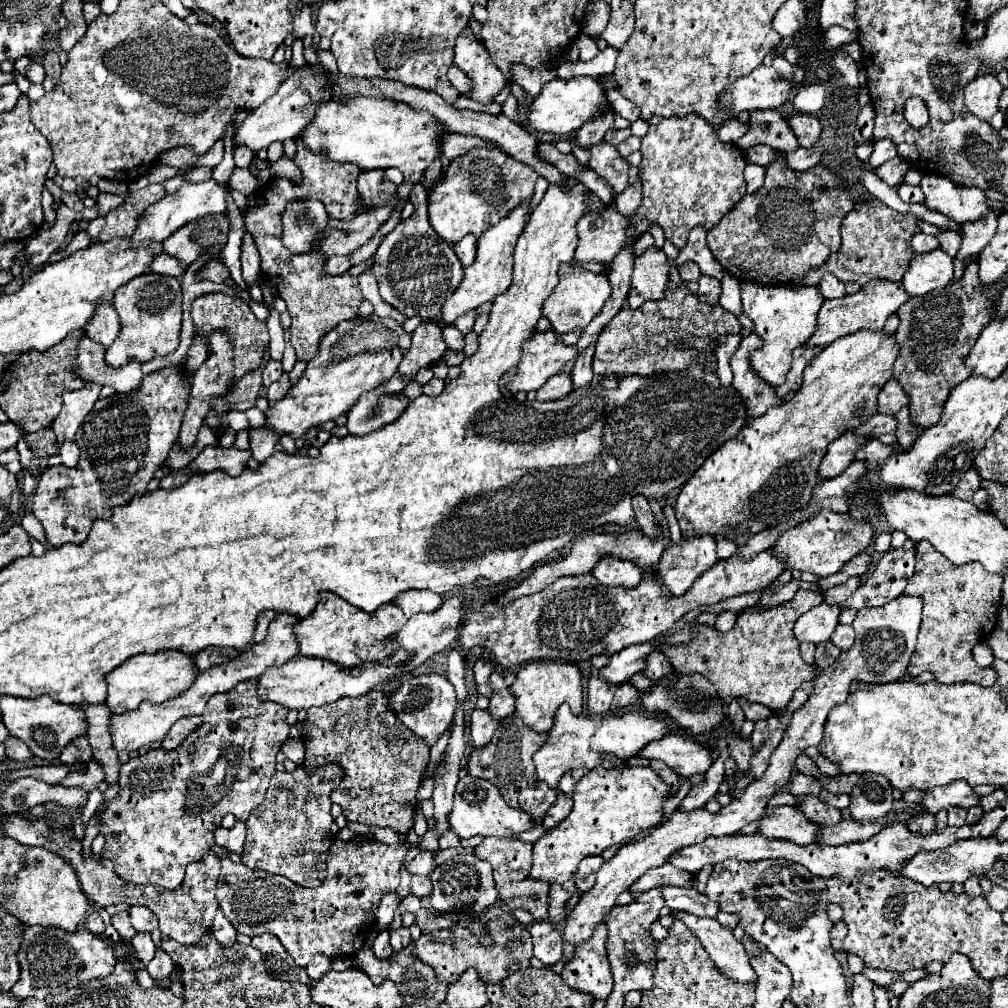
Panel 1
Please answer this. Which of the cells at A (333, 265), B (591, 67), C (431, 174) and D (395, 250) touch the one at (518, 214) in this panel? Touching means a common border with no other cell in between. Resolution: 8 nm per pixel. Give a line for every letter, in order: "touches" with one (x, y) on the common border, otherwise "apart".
A: apart
B: apart
C: apart
D: touches (451, 295)

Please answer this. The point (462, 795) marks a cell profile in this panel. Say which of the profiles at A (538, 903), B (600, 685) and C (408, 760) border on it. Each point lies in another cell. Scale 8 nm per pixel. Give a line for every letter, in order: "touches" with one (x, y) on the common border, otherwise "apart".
A: touches (499, 837)
B: apart
C: apart

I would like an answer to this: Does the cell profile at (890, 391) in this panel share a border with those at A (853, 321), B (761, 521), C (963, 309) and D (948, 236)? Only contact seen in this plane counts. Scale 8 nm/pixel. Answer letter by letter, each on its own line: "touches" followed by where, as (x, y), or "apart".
A: apart
B: touches (880, 392)
C: touches (903, 388)
D: apart

